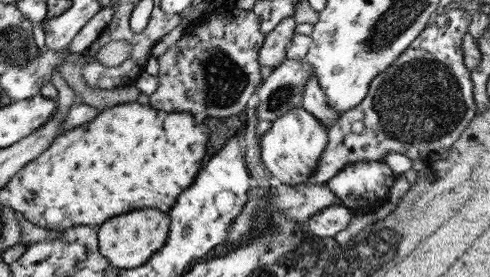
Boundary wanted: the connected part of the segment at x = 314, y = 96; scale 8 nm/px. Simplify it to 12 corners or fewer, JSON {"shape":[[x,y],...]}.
{"shape":[[314,71],[305,85],[302,108],[327,131],[340,119],[328,105]]}

